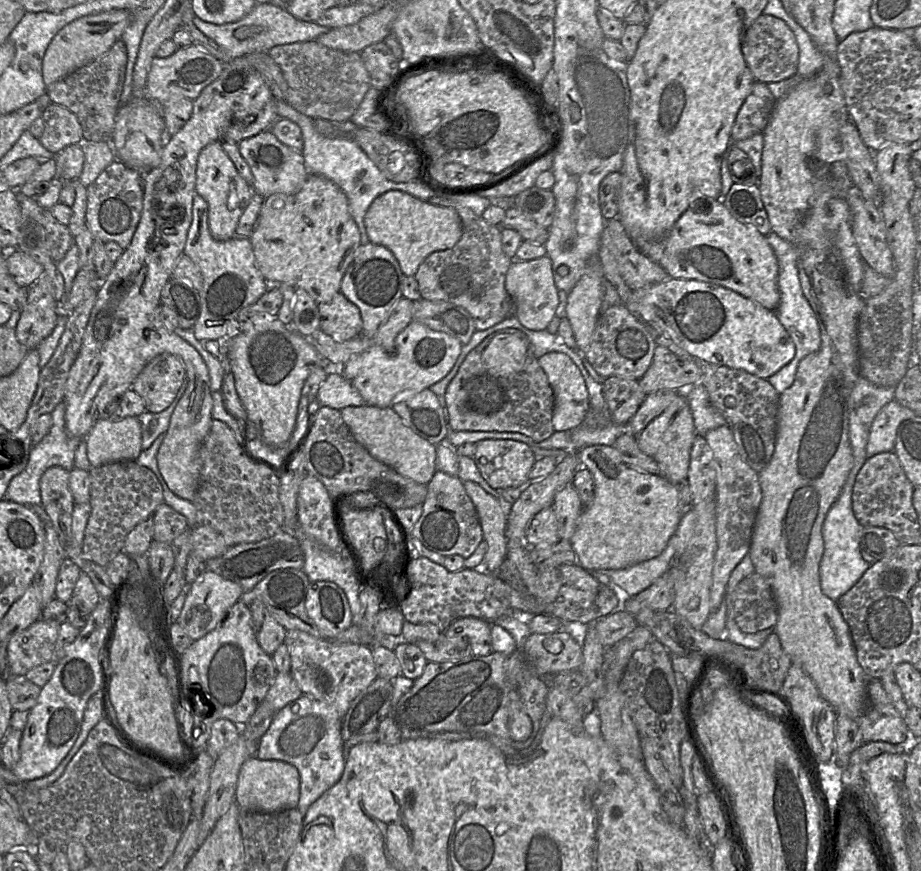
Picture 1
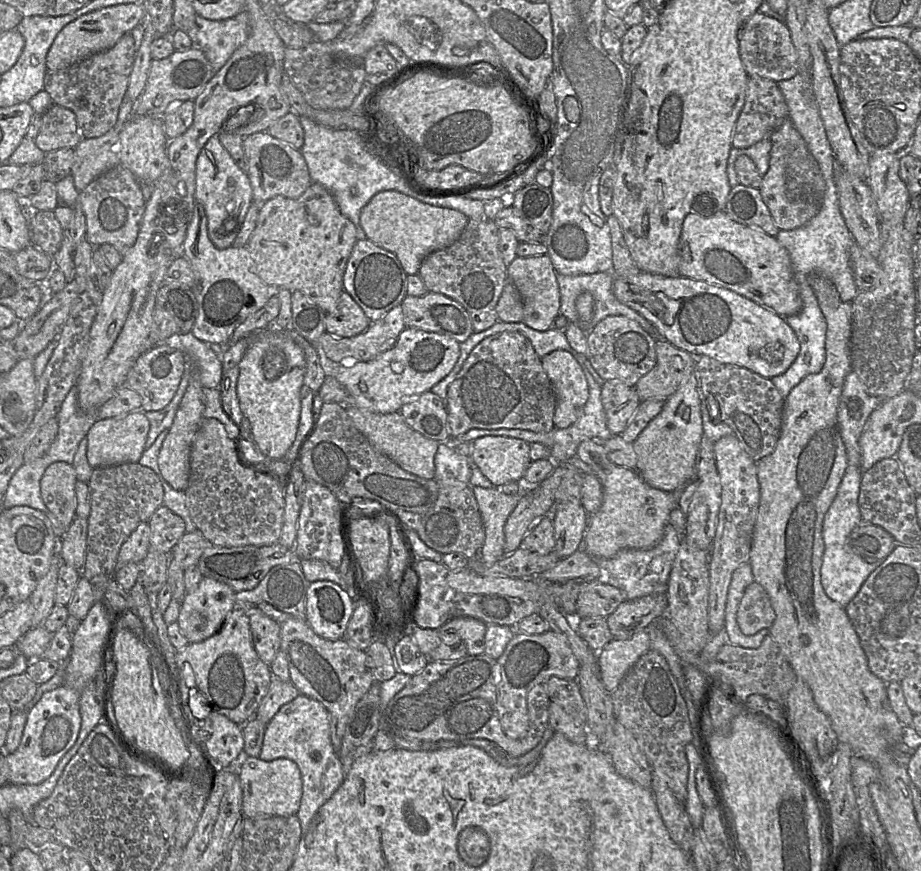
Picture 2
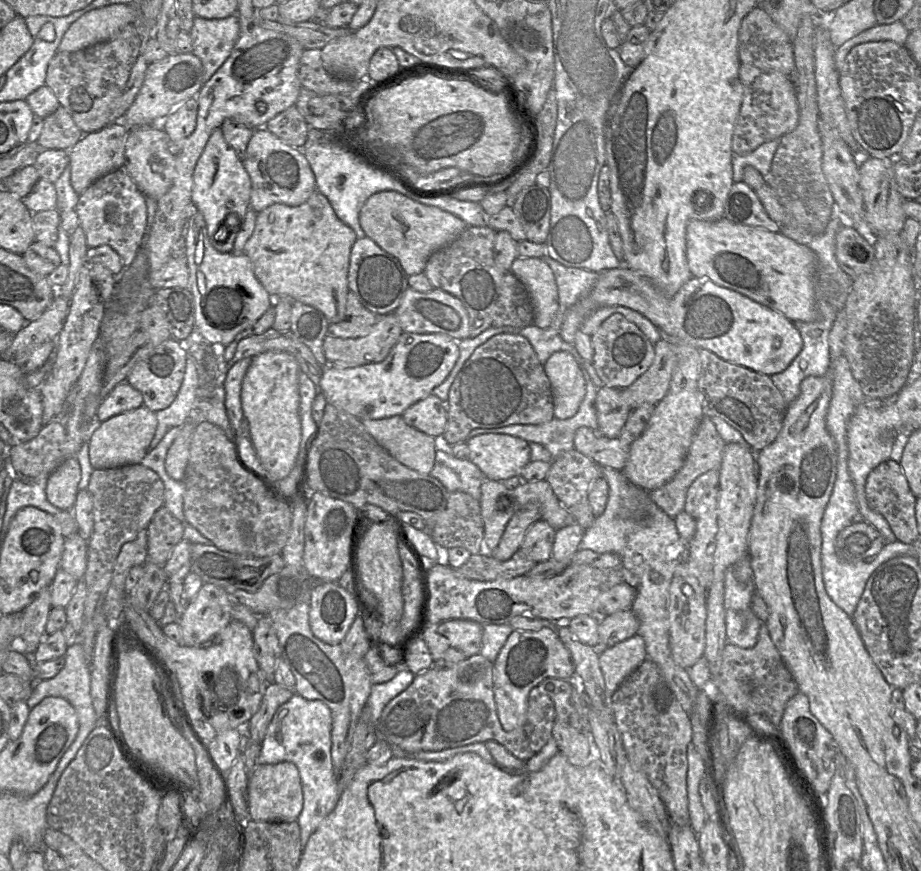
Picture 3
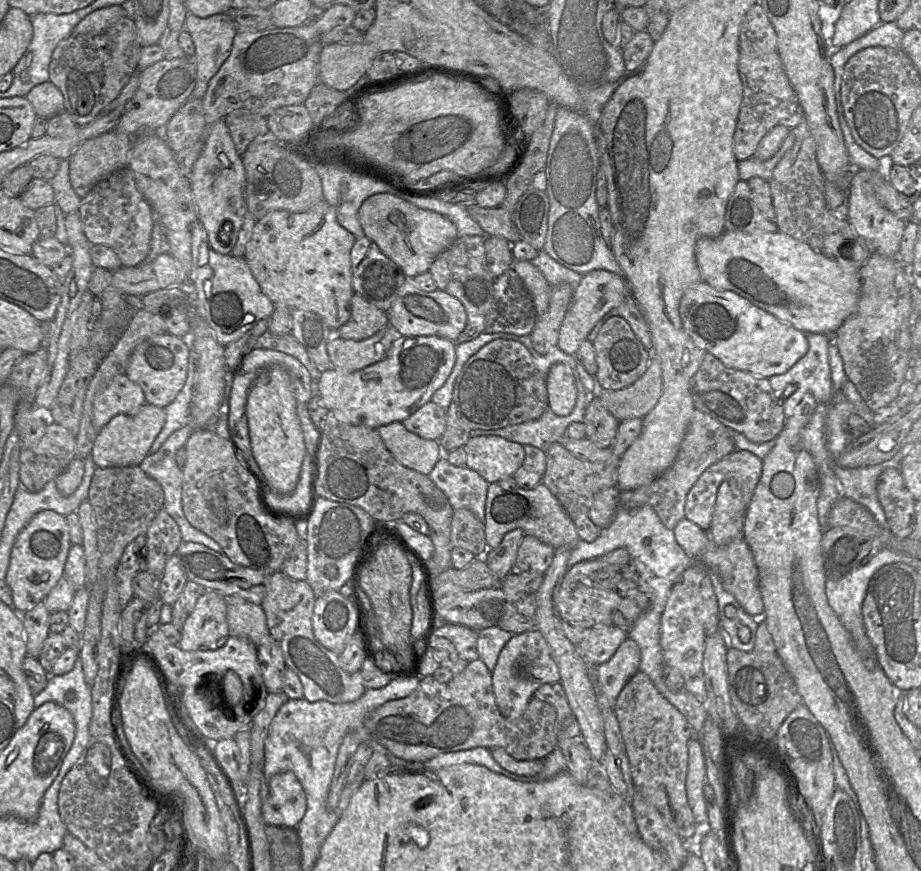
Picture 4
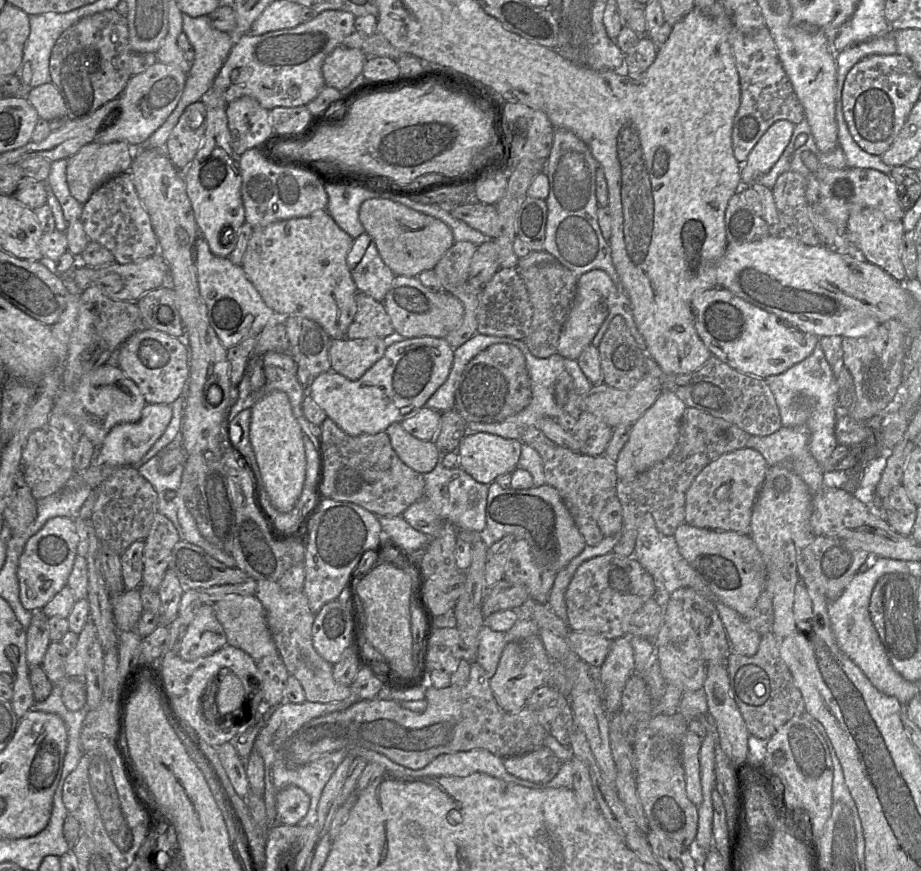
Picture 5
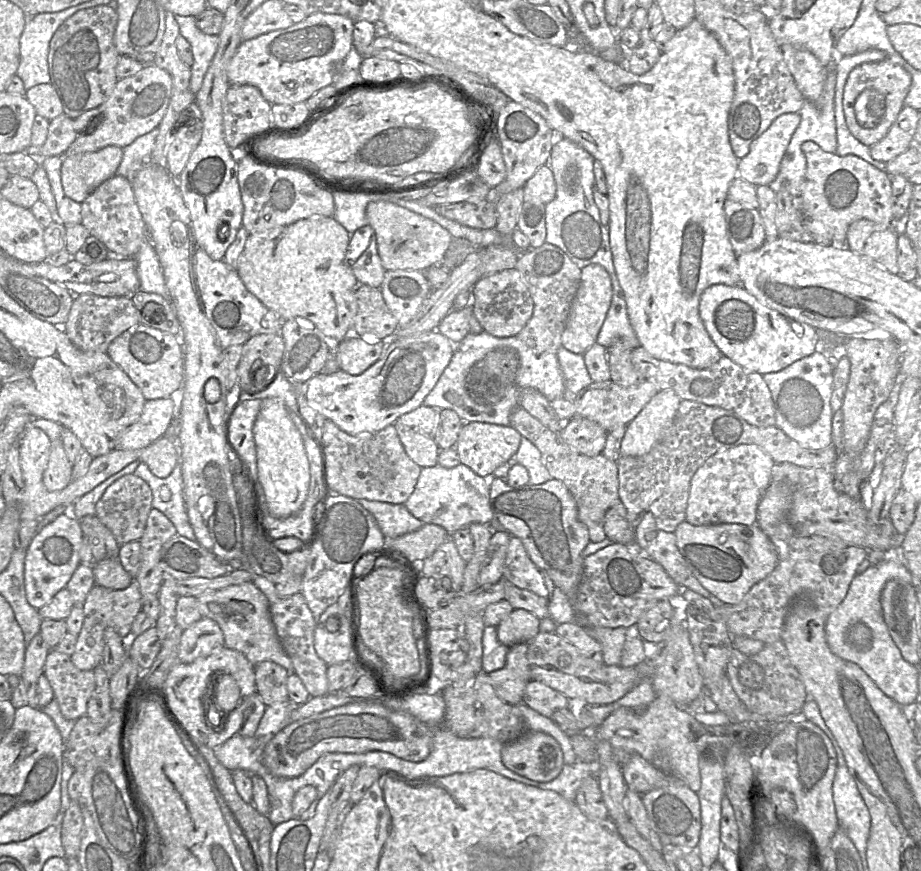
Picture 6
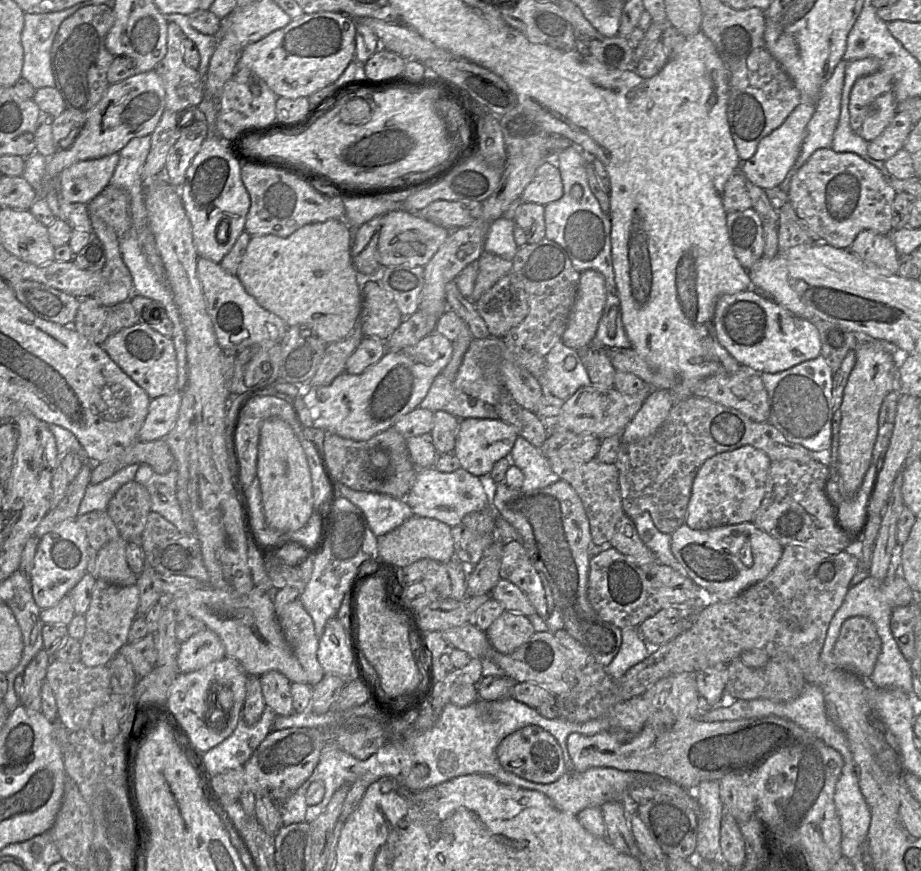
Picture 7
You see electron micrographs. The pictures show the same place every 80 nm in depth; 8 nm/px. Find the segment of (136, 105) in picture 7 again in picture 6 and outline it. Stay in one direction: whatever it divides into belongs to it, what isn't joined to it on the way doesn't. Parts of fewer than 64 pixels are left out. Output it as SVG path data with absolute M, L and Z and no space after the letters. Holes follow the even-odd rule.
M154 64L137 74L118 80L110 97L100 105L100 115L90 120L90 128L76 138L65 155L96 152L107 146L124 148L155 129L164 117L172 95L170 74Z

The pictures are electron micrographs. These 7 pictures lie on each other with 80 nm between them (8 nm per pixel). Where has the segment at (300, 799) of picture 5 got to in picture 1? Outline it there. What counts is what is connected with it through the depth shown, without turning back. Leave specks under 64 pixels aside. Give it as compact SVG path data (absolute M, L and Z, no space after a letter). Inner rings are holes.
M249 757L241 766L235 802L241 810L258 813L276 813L297 808L300 797L300 776L298 770L279 760L260 760Z

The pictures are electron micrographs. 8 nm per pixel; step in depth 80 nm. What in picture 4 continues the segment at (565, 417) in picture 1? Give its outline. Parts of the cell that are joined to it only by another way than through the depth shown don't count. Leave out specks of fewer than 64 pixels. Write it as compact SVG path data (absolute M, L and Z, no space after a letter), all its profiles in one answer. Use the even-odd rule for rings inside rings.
M556 363L546 377L548 404L557 416L569 415L576 404L577 386L574 373L569 366Z

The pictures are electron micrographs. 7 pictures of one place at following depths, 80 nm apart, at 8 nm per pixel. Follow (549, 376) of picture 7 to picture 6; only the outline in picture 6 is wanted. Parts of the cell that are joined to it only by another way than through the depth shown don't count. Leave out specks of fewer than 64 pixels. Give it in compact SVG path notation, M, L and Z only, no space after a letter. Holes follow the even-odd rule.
M560 346L556 352L563 374L565 395L563 398L571 399L593 381L584 363L583 354L575 354Z

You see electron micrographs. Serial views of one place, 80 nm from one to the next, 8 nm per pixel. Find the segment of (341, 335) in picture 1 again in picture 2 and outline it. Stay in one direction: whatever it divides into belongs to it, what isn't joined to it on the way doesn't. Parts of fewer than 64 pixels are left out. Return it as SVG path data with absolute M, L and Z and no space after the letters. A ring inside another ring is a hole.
M343 291L335 311L326 313L324 324L325 331L334 337L353 337L364 332L371 321L351 295Z

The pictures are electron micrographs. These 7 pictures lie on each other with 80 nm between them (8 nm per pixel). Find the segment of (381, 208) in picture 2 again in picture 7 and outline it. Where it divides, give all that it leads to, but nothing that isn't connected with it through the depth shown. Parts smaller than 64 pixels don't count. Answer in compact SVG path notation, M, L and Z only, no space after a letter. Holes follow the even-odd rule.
M393 210L381 217L381 230L377 243L382 268L391 266L424 267L445 242L450 230L438 226L418 214L406 210Z

